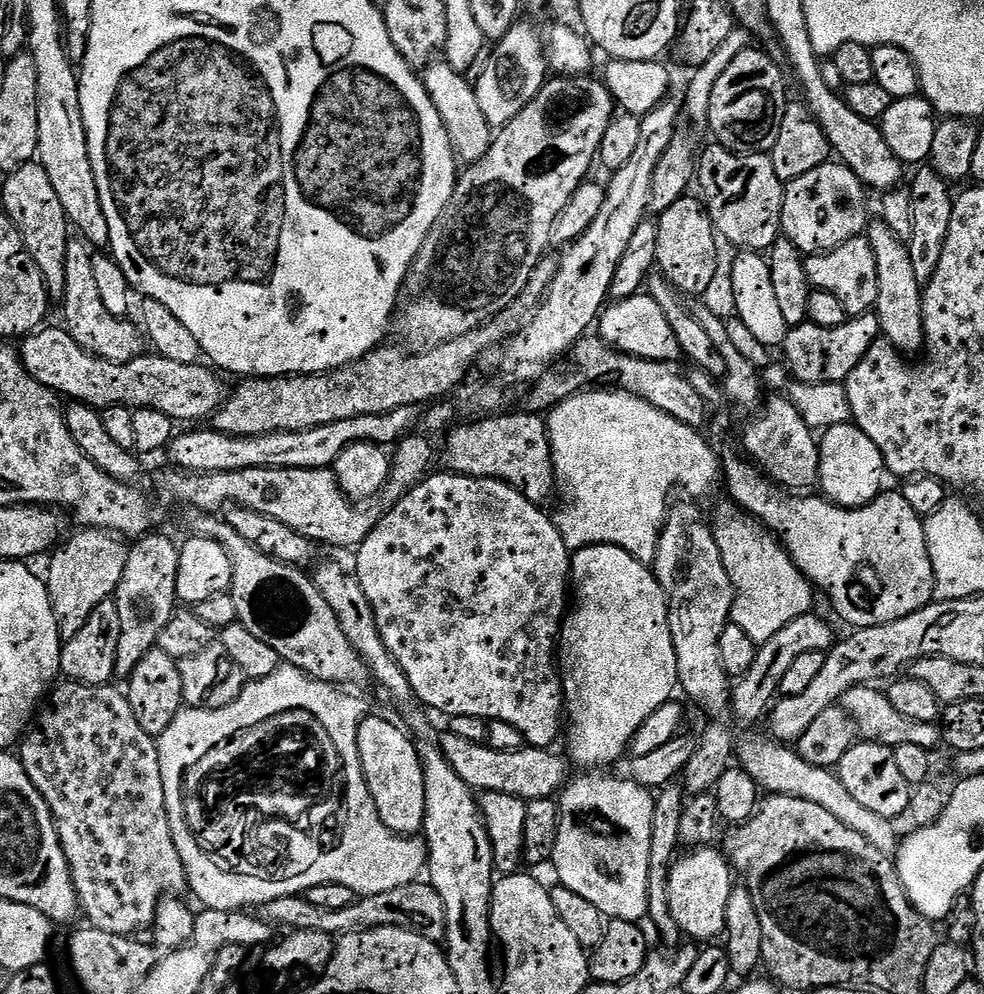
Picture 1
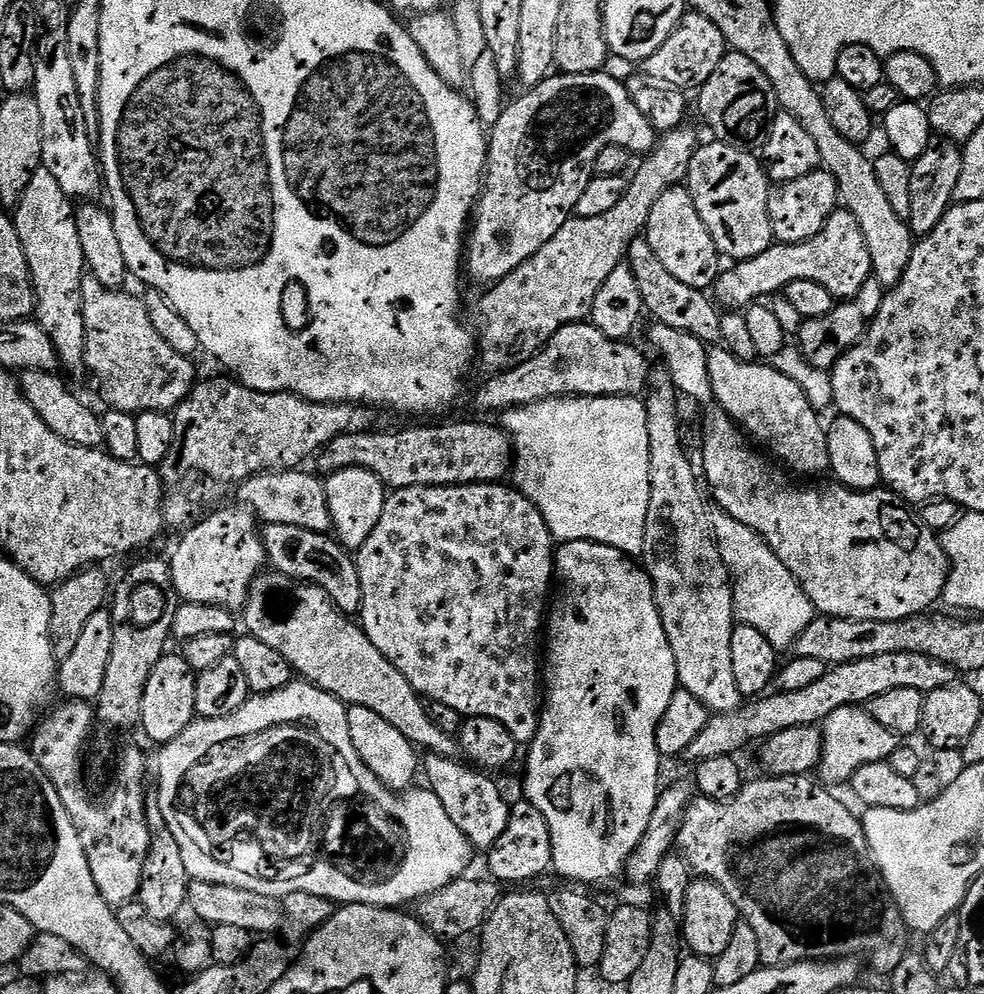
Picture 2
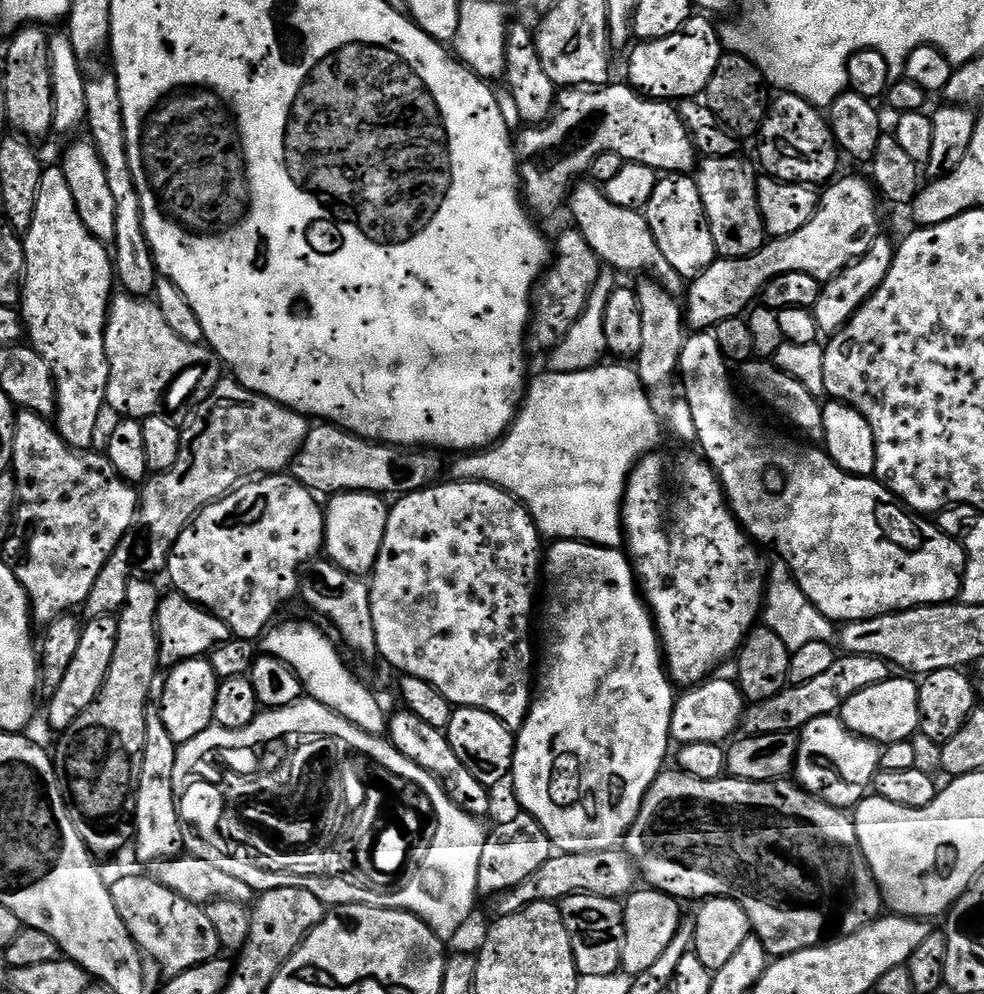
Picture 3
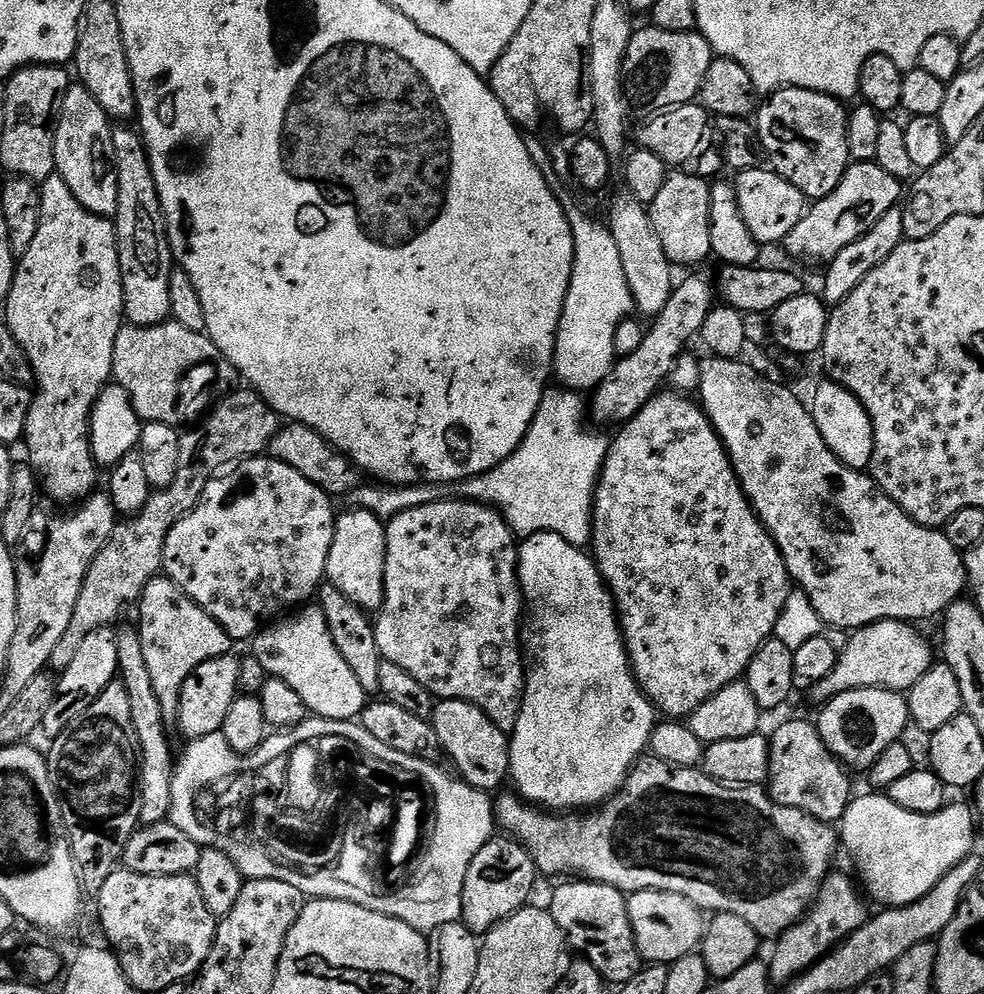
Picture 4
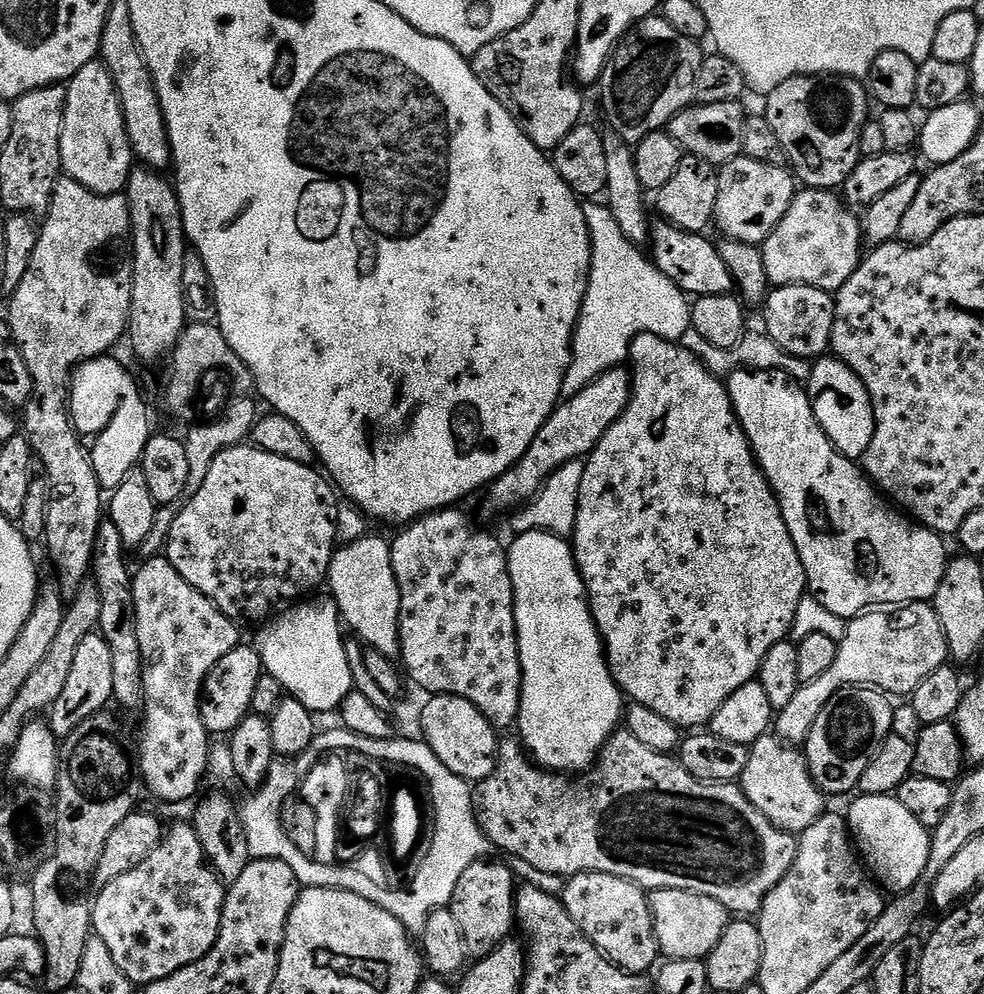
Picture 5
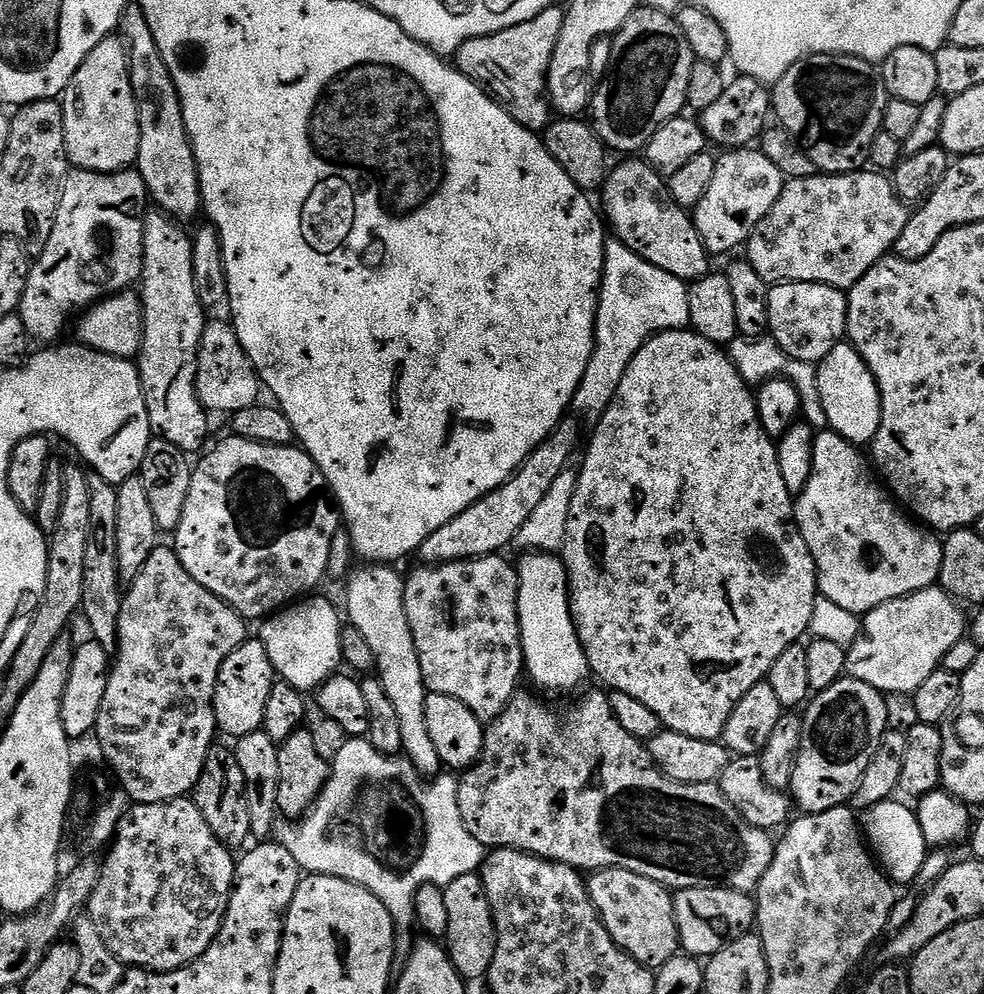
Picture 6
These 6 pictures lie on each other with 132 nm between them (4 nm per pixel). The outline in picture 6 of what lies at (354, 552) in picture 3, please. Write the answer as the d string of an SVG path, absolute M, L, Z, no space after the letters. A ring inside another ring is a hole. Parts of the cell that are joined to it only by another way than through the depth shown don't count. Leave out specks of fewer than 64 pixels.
M369 563L367 566L360 567L364 568L358 569L359 567L357 567L346 580L346 583L348 583L347 623L358 629L362 633L362 638L366 638L370 650L374 650L374 658L376 659L375 675L382 682L382 690L386 690L386 695L390 697L394 711L398 713L398 727L402 730L403 755L407 756L421 776L431 778L441 771L442 765L438 758L438 749L434 747L434 741L430 738L426 726L426 698L429 691L422 678L422 666L418 666L418 650L414 650L414 634L410 634L410 622L406 622L405 577L403 575L399 576L395 572L397 569L392 566Z

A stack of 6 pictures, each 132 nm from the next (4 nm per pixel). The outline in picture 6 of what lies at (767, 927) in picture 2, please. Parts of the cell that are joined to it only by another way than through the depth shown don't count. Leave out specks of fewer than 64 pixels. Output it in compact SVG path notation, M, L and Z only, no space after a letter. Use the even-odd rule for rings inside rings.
M524 690L517 691L504 713L485 727L484 749L479 760L459 777L458 810L462 810L462 822L466 822L466 830L470 830L470 834L474 834L474 838L478 838L478 842L485 849L513 848L577 870L621 868L634 874L642 874L642 878L654 878L654 882L664 884L669 890L725 887L732 888L735 892L755 893L772 861L774 840L768 837L771 835L765 829L750 826L750 822L746 822L746 818L742 818L742 814L738 814L738 810L734 810L730 802L726 802L722 790L716 784L683 784L662 775L642 741L634 738L634 734L626 734L626 730L622 730L618 718L614 718L614 710L610 710L607 695L600 692L586 693L563 720L550 705L539 700L539 695L536 697Z

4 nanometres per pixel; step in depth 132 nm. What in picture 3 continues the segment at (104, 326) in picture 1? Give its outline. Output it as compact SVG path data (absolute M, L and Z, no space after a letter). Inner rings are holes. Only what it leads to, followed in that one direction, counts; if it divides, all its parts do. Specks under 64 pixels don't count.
M127 294L113 295L108 305L108 321L104 327L104 345L106 346L106 358L108 359L108 385L106 386L106 404L109 409L113 408L120 418L127 418L130 420L143 421L151 416L159 416L164 413L173 414L179 408L185 408L188 414L195 412L196 407L202 402L206 402L206 398L210 398L210 394L215 390L216 384L222 379L222 365L220 357L212 351L211 348L204 344L190 344L178 338L178 334L174 334L174 330L170 330L170 324L166 322L166 318L162 314L162 310L148 298L141 298L139 296L129 296Z

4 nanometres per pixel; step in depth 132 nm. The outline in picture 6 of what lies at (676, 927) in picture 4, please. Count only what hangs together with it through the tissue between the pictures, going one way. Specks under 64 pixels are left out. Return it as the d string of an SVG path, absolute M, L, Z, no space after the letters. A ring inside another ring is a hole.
M681 888L674 896L676 925L680 935L680 948L689 956L707 958L718 954L732 940L747 936L756 928L756 902L749 893L735 892L732 888Z

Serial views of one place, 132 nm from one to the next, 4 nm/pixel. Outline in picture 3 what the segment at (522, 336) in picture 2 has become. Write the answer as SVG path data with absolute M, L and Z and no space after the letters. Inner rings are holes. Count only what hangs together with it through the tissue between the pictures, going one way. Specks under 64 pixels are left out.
M569 230L554 240L554 263L540 277L540 283L534 289L532 301L532 319L528 326L526 344L536 352L551 353L552 349L582 318L588 305L590 294L600 276L602 265L600 259L590 250L586 238L575 230Z

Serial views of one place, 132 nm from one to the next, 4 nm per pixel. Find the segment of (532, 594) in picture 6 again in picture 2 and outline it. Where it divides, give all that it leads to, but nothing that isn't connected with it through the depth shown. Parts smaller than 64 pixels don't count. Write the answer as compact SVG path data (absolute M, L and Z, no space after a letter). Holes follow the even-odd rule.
M570 540L556 548L554 599L546 612L546 663L542 668L542 680L546 685L546 703L540 714L540 728L526 748L528 765L524 768L523 795L538 809L542 818L546 818L546 826L550 826L554 872L568 880L577 880L580 883L577 885L580 886L604 884L615 876L625 875L632 851L640 845L650 826L650 814L654 814L656 800L662 791L662 783L660 784L662 757L656 749L656 731L658 722L662 722L662 714L666 714L666 706L670 706L670 698L674 698L678 687L674 650L670 650L670 642L666 638L660 612L656 608L652 582L639 563L633 562L616 548L595 544L593 540Z

